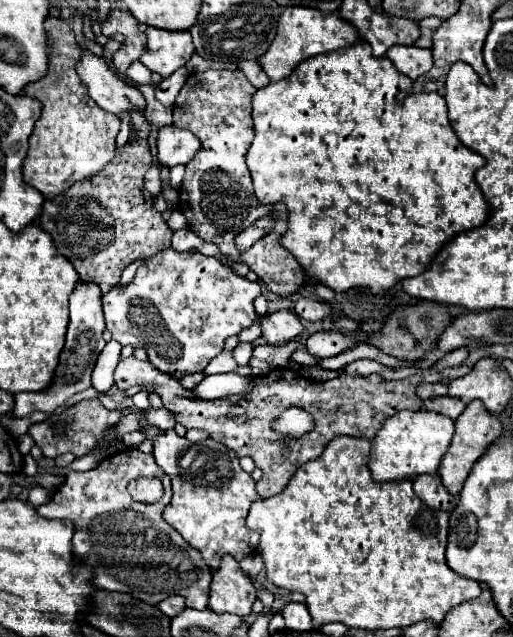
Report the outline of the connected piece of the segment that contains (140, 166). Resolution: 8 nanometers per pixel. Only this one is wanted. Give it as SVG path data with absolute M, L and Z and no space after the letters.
M145 139L127 143L125 147L117 149L113 159L117 161L111 161L97 175L75 183L71 189L67 189L61 195L45 199L41 215L39 215L39 223L53 237L57 251L73 263L83 283L89 283L89 281L97 283L103 295L111 291L113 287L117 287L119 275L125 265L129 265L131 261L139 257L151 257L163 249L169 249L171 235L173 235L173 231L167 227L161 213L153 207L153 197L147 191L143 191L143 177L151 165L149 143Z

